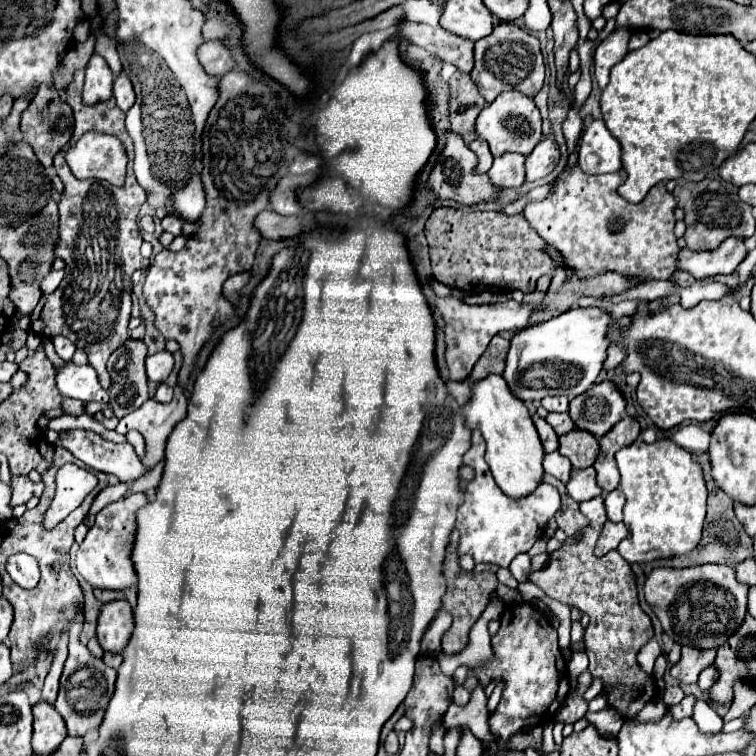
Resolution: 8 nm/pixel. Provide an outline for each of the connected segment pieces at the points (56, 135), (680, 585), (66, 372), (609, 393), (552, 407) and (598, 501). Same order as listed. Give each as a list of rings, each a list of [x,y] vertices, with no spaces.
[[[42,85],[36,93],[36,97],[30,101],[28,109],[22,113],[22,123],[20,123],[24,141],[34,149],[36,157],[40,159],[40,163],[44,167],[52,165],[54,155],[70,141],[72,133],[74,133],[74,115],[70,105],[62,99],[62,95],[48,85]]]
[[[698,565],[686,569],[654,569],[644,585],[644,595],[652,611],[658,615],[662,629],[674,643],[696,647],[696,649],[716,649],[722,645],[744,621],[748,613],[748,585],[742,585],[734,577],[734,569],[726,565]]]
[[[72,361],[56,371],[56,383],[58,383],[58,391],[66,397],[72,399],[80,399],[84,403],[88,401],[98,401],[98,403],[108,403],[108,391],[102,389],[96,371],[92,365],[74,365]]]
[[[612,381],[594,383],[586,393],[570,401],[570,417],[578,429],[590,431],[598,439],[622,419],[626,401]]]
[[[544,397],[542,399],[542,407],[548,411],[568,411],[568,399],[566,397]]]
[[[594,497],[586,503],[580,503],[580,511],[594,525],[604,525],[606,523],[606,511],[604,511],[602,497]]]

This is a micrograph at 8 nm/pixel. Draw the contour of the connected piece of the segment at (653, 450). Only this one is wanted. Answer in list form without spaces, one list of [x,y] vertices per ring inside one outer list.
[[[636,439],[616,453],[616,461],[622,477],[620,489],[626,495],[624,523],[628,527],[628,537],[618,545],[618,553],[628,563],[648,563],[696,549],[706,515],[706,485],[692,455],[670,439],[658,439],[650,445]]]

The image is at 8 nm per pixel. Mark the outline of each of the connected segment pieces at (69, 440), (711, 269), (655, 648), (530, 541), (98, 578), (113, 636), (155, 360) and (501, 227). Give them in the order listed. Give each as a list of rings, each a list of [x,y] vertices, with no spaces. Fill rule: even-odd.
[[[72,429],[64,433],[56,445],[66,447],[88,467],[116,475],[122,483],[134,483],[138,477],[144,477],[148,473],[146,465],[142,465],[130,443],[118,445],[112,441],[104,441],[94,431]]]
[[[728,237],[718,249],[706,253],[698,251],[692,253],[690,249],[680,249],[678,253],[678,269],[688,271],[694,279],[714,277],[714,275],[728,275],[734,273],[736,267],[746,257],[746,247],[742,239]]]
[[[650,639],[650,641],[640,649],[640,653],[638,653],[638,663],[640,663],[640,667],[642,667],[646,673],[652,673],[654,661],[656,661],[656,657],[658,657],[660,653],[662,653],[662,651],[660,651],[658,641],[656,641],[656,639]]]
[[[472,431],[472,445],[464,455],[464,465],[470,465],[476,471],[476,477],[468,481],[464,489],[464,499],[456,509],[456,529],[460,531],[458,555],[472,555],[474,563],[494,563],[498,567],[508,567],[516,555],[528,553],[530,547],[536,543],[540,535],[540,521],[550,521],[560,507],[560,493],[550,483],[542,481],[542,485],[538,485],[538,489],[534,489],[530,497],[524,497],[522,501],[510,501],[510,497],[506,497],[506,493],[502,493],[498,485],[494,485],[494,477],[484,461],[484,439],[478,431]]]
[[[132,493],[124,499],[118,499],[106,505],[98,515],[96,523],[90,527],[86,539],[82,541],[76,553],[78,573],[98,589],[128,589],[136,585],[138,575],[134,573],[134,561],[130,557],[130,547],[134,545],[136,533],[136,511],[148,503],[144,493]]]
[[[126,599],[104,603],[98,615],[98,641],[104,651],[122,653],[134,631],[134,613]]]
[[[160,351],[160,353],[154,353],[146,359],[146,371],[148,371],[148,381],[154,381],[154,383],[164,383],[168,379],[168,375],[172,373],[172,367],[174,367],[174,359],[172,359],[172,353],[168,351]]]
[[[438,207],[426,221],[426,239],[430,247],[432,271],[434,277],[450,287],[466,289],[466,293],[482,293],[482,291],[534,291],[538,277],[552,275],[554,263],[542,253],[542,239],[530,227],[522,215],[504,215],[502,211],[462,211],[454,207]]]

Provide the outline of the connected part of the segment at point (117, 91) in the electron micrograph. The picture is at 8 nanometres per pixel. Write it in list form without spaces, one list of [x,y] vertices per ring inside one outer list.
[[[120,71],[114,81],[114,97],[118,101],[118,107],[122,111],[128,111],[134,105],[134,87],[130,85],[130,79],[126,77],[126,71]]]

